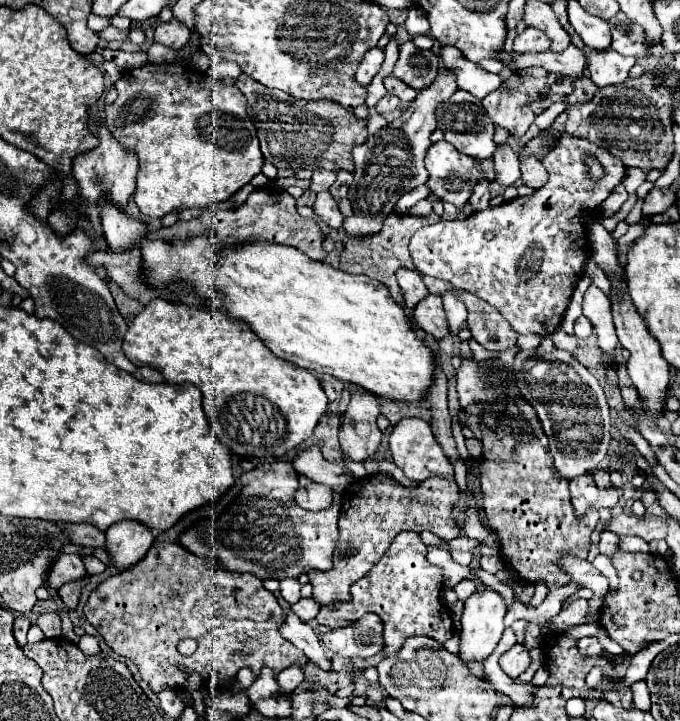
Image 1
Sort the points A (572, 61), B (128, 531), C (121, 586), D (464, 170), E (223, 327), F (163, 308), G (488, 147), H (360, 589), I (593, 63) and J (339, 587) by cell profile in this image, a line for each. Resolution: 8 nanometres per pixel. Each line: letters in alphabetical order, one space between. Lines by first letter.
A
B
C
D
E F
G
H
I
J

